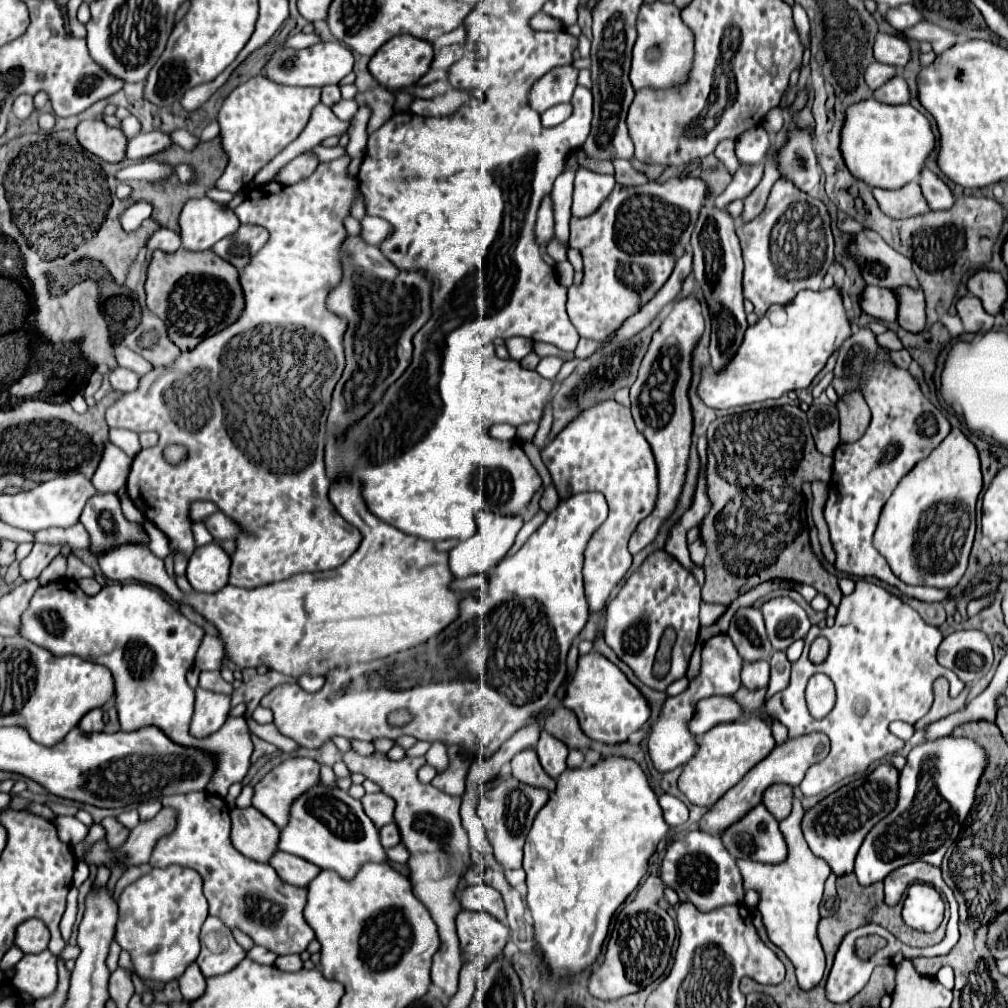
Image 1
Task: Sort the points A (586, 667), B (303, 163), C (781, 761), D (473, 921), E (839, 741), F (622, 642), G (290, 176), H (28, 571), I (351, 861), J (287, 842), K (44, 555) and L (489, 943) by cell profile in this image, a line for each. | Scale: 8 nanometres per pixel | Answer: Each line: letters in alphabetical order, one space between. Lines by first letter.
A
B G
C
D L
E
F
H K
I J

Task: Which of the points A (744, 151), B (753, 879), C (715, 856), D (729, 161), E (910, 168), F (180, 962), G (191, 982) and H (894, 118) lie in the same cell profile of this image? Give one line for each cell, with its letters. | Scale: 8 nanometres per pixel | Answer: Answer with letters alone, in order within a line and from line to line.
A
B
C
D
E H
F
G

